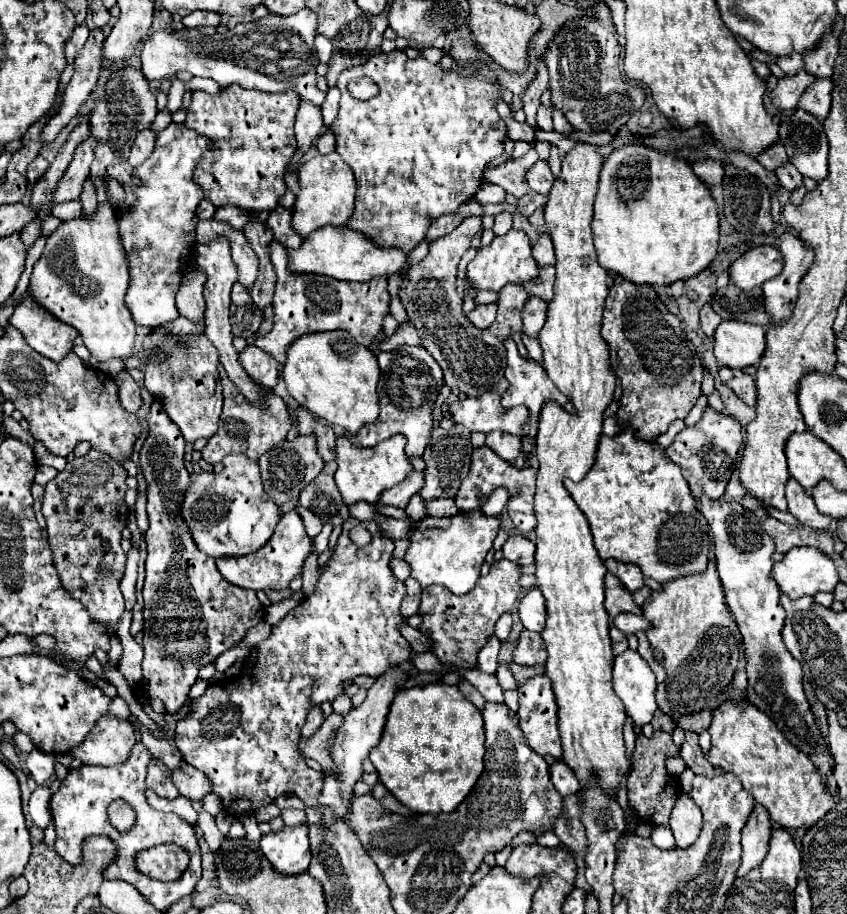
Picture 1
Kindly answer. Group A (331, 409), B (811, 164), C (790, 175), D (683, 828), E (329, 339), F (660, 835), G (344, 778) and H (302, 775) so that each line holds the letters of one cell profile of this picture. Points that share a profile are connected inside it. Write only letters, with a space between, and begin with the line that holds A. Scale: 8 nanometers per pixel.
A E
B
C
D
F
G
H

